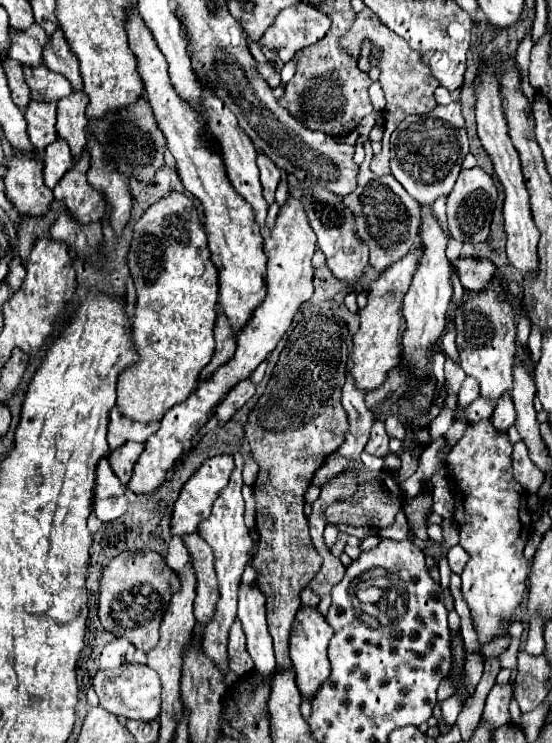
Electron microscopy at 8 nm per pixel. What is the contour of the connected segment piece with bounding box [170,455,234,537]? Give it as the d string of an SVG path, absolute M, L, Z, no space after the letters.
M218 455L218 457L210 457L204 461L204 465L184 483L184 487L180 489L180 495L176 499L174 511L172 511L172 535L184 537L188 533L194 533L200 519L208 517L212 511L212 503L216 501L216 495L220 489L224 489L228 485L230 473L234 467L234 459L232 455Z

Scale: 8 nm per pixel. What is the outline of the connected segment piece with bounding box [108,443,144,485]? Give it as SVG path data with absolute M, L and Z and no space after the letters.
M124 443L122 447L114 449L108 455L110 467L112 467L114 475L120 479L122 485L128 485L130 475L132 475L132 467L138 461L138 457L140 457L142 451L144 451L144 445L140 445L140 443Z

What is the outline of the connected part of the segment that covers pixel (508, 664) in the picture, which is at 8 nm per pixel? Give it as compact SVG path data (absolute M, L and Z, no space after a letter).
M511 636L511 643L508 649L499 655L502 668L512 669L517 666L517 653L520 647L520 639Z

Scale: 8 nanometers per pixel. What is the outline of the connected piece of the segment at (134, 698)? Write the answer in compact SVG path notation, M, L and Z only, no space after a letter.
M124 663L118 669L102 671L92 679L92 689L96 691L100 705L112 715L140 721L152 721L160 715L160 679L148 665Z

